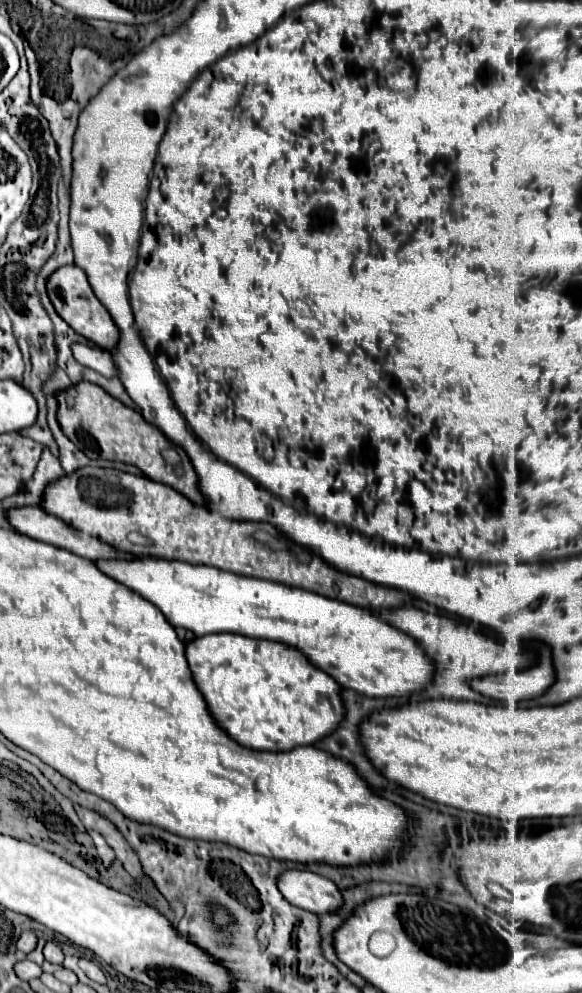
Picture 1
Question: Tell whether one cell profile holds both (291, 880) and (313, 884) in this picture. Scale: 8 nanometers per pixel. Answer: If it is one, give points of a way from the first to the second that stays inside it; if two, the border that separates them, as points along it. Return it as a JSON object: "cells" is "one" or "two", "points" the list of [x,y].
{"cells":"one","points":[[303,877]]}

